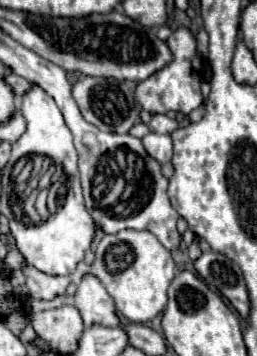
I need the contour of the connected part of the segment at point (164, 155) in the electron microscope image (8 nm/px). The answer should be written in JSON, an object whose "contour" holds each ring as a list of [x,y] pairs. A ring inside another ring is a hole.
{"contour":[[[150,132],[148,136],[142,138],[142,144],[144,144],[146,152],[154,160],[158,160],[160,164],[168,164],[172,160],[172,138],[170,138],[170,134]]]}

